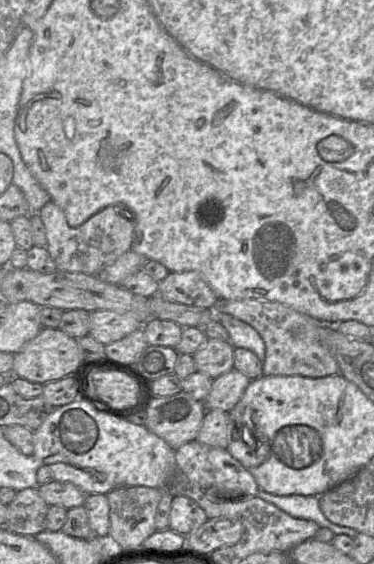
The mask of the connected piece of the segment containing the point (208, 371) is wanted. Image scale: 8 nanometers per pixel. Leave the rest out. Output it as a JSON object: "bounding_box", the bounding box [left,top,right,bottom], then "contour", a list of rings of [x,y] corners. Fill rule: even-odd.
{"bounding_box":[192,339,234,380],"contour":[[[208,339],[192,354],[197,371],[213,380],[234,368],[234,347],[220,339]]]}

